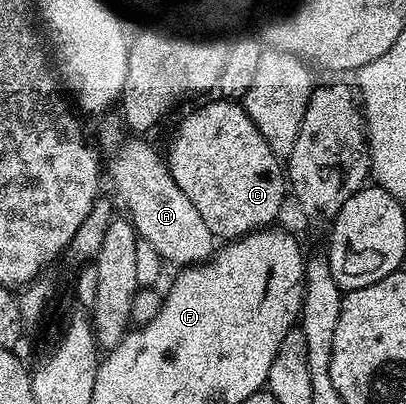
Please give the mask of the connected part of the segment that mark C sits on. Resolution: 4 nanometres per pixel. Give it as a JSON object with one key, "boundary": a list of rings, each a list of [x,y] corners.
{"boundary":[[[238,101],[217,102],[204,104],[179,125],[170,143],[168,166],[170,176],[176,185],[180,185],[184,197],[196,205],[204,225],[212,229],[215,240],[233,241],[279,222],[278,214],[286,203],[286,195],[288,199],[288,175],[283,160],[274,155],[243,104]]]}

